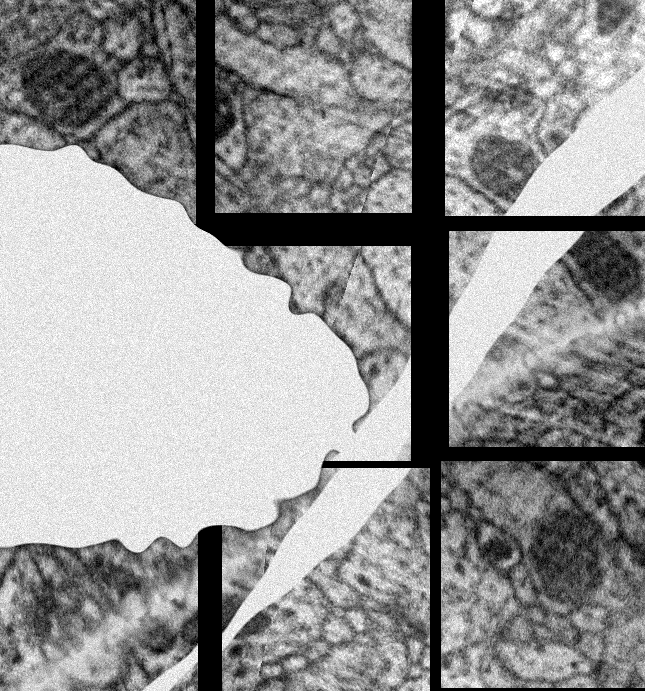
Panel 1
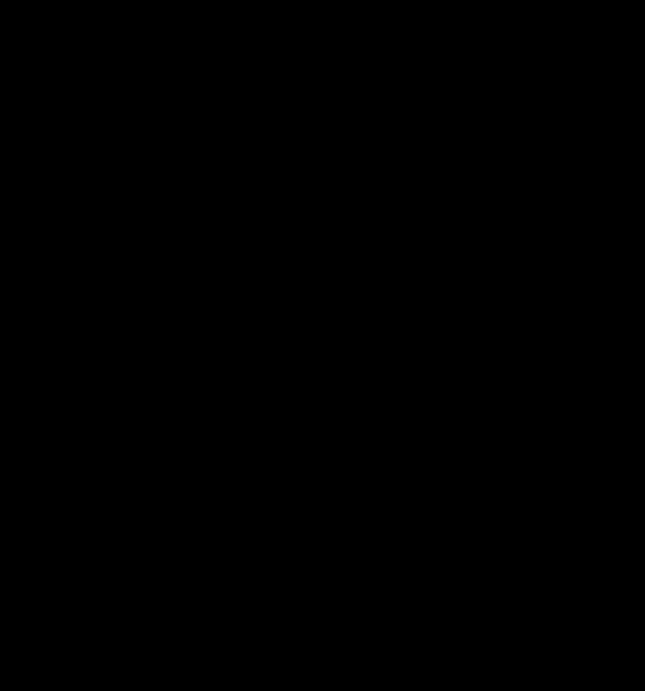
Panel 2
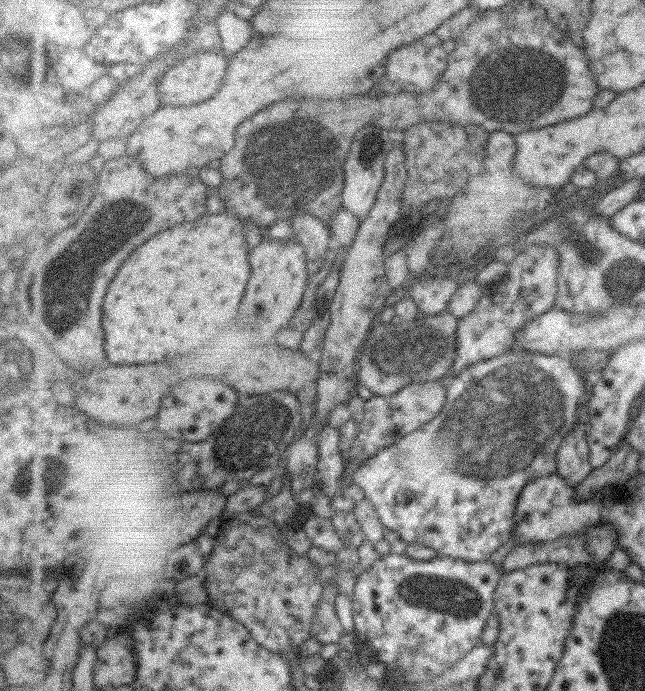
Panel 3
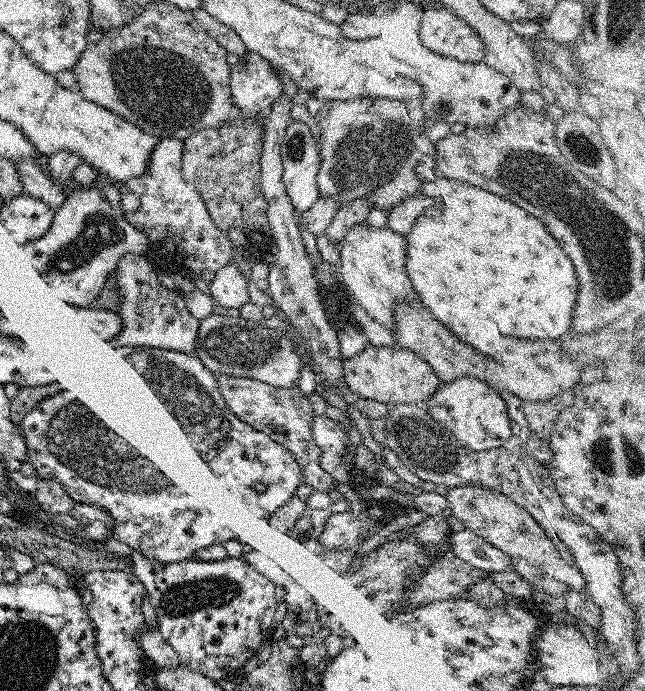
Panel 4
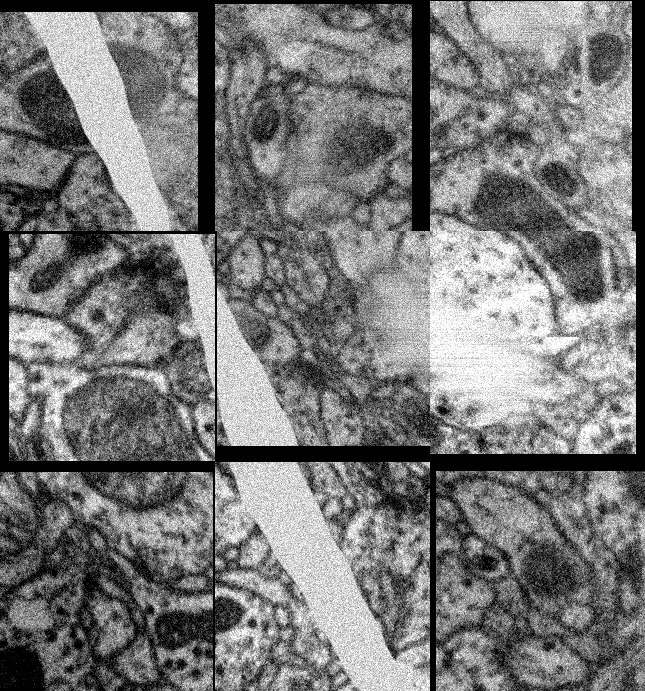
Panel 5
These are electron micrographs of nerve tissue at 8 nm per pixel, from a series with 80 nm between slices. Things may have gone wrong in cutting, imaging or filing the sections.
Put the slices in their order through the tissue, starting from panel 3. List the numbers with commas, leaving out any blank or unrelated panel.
3, 4, 5, 1

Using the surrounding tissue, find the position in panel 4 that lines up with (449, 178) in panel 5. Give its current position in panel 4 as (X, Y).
(460, 148)

